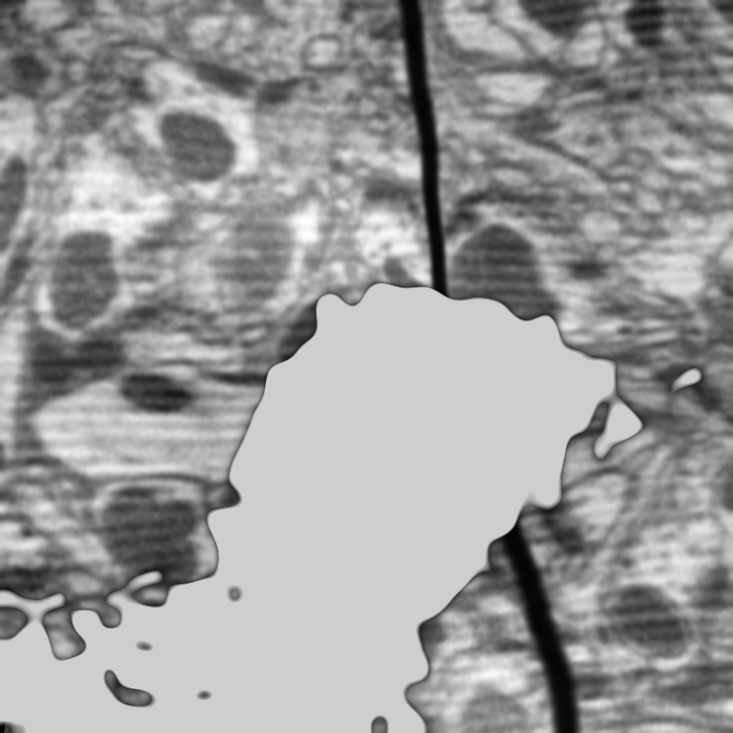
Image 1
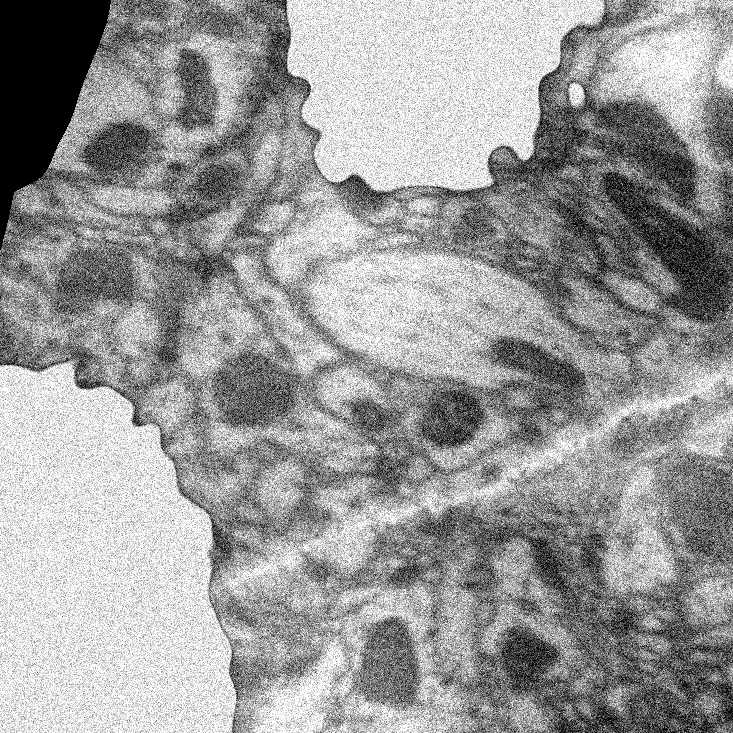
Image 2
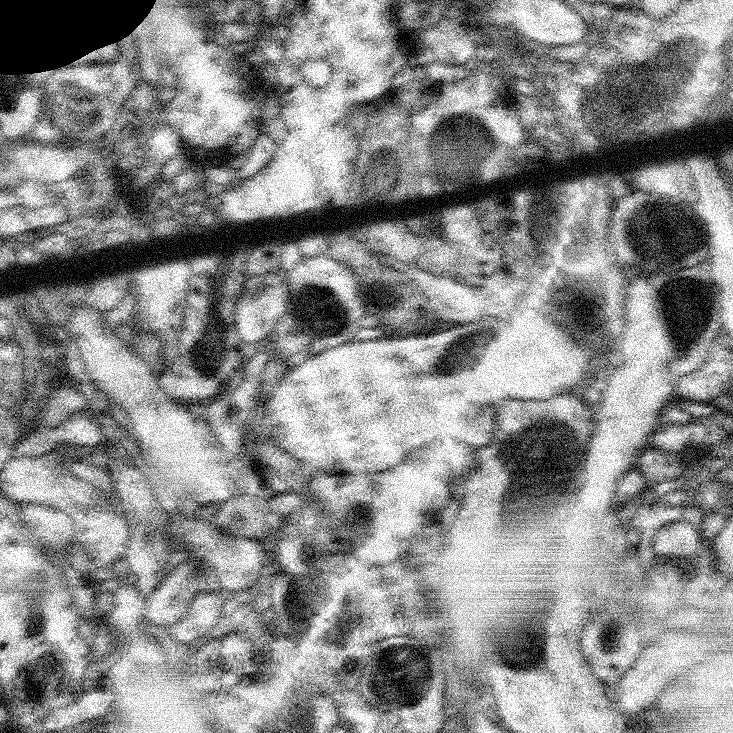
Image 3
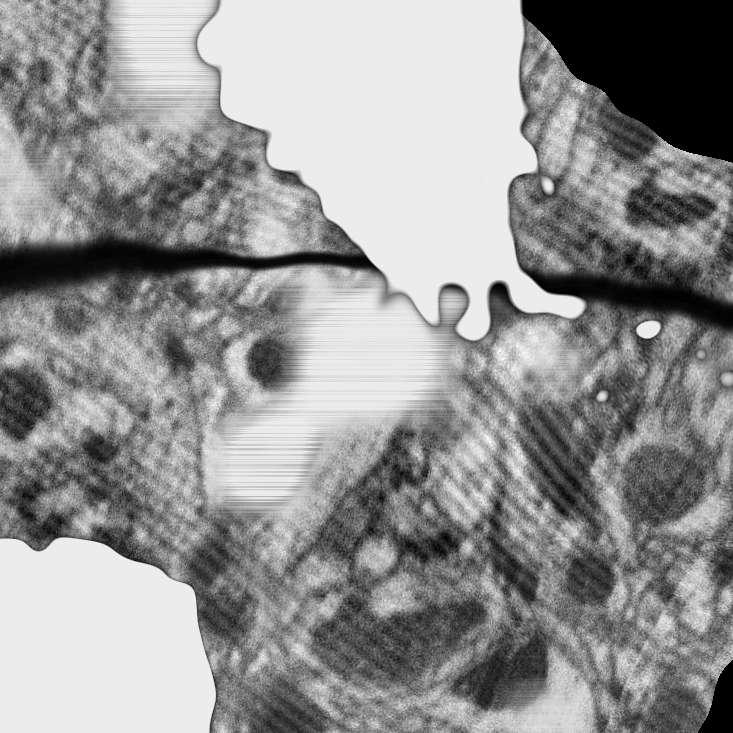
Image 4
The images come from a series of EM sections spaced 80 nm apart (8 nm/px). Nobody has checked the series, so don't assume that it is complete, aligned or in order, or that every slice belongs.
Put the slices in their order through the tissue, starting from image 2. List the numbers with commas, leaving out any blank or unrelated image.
2, 4, 3, 1

